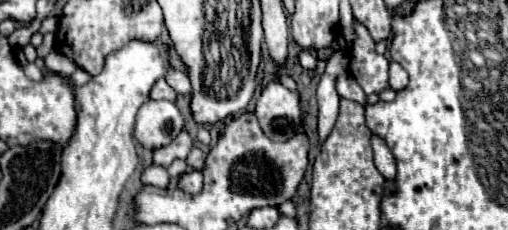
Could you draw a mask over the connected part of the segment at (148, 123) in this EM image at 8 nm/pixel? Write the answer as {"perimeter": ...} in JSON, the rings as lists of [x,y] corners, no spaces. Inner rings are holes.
{"perimeter":[[[148,100],[136,114],[134,138],[148,150],[170,144],[182,130],[184,118],[170,100]]]}

